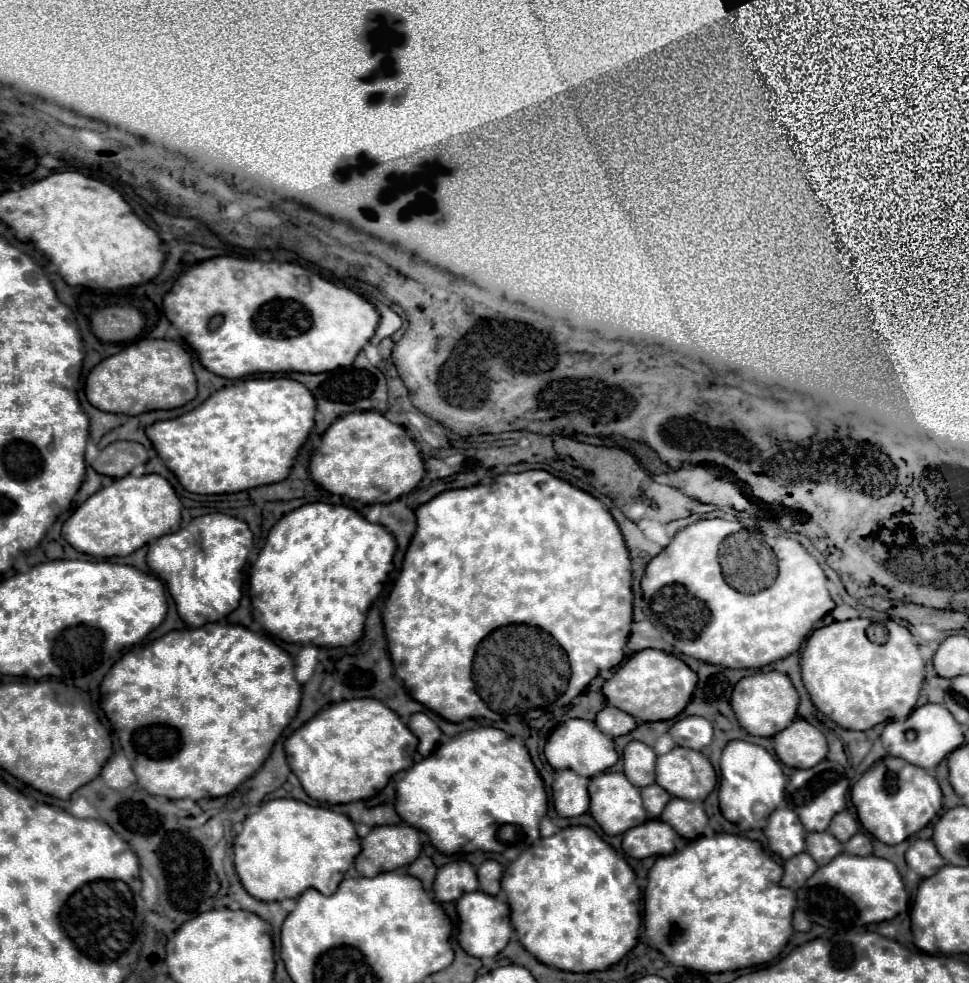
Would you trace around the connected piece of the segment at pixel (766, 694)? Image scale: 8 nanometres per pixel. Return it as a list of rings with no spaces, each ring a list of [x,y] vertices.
[[[760,672],[754,676],[742,678],[732,692],[732,710],[740,726],[752,736],[774,736],[780,730],[788,728],[798,712],[798,692],[792,686],[790,678],[780,672]]]

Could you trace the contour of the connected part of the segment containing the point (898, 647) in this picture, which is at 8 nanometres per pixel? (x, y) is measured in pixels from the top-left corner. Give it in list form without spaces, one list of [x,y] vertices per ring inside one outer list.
[[[854,618],[844,622],[832,622],[830,626],[814,630],[808,638],[806,648],[800,656],[801,678],[812,698],[812,704],[830,720],[848,730],[870,730],[886,720],[904,720],[916,706],[922,682],[924,682],[924,660],[918,644],[908,628],[888,620],[888,642],[874,644],[864,638],[870,620]]]

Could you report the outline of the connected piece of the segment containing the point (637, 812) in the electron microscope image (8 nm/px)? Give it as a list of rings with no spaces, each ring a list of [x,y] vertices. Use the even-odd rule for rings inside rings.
[[[616,772],[598,774],[598,776],[590,778],[588,792],[590,792],[590,810],[592,810],[590,814],[598,822],[598,826],[604,830],[604,834],[608,834],[608,836],[624,834],[632,826],[638,826],[640,822],[646,820],[646,810],[642,806],[640,792],[636,786],[632,786],[628,782],[628,778],[624,774],[616,774]]]

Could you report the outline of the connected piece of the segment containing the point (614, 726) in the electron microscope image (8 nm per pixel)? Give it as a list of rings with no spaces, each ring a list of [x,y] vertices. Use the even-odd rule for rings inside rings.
[[[614,706],[602,708],[602,710],[598,712],[598,716],[596,716],[596,724],[598,724],[598,728],[600,728],[606,736],[610,736],[610,738],[624,736],[624,734],[632,732],[632,730],[638,726],[636,718],[632,718],[630,714],[624,714],[622,710],[616,710]]]

